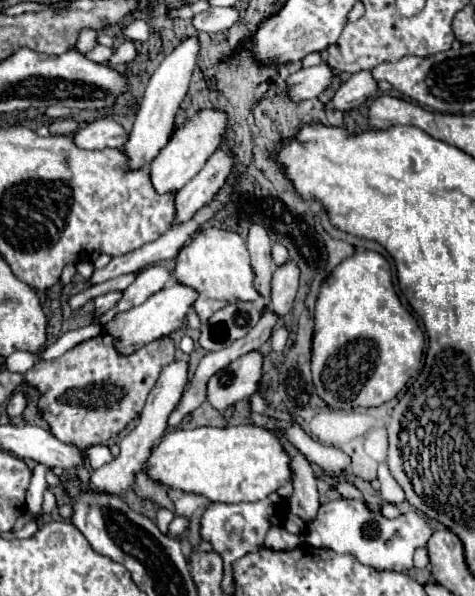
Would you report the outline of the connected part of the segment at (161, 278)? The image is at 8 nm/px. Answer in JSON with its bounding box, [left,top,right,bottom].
[100,266,172,324]

